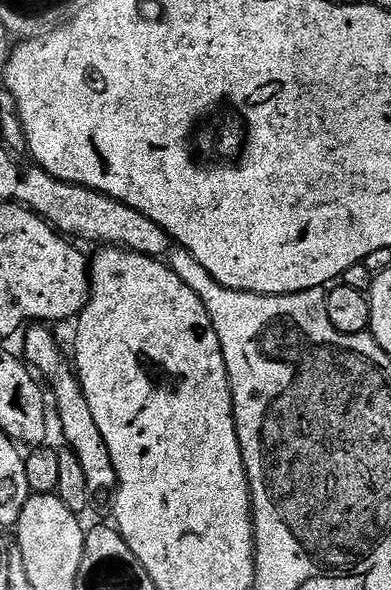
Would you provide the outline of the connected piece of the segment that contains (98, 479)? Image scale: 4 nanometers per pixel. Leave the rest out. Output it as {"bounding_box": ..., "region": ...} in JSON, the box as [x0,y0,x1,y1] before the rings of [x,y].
{"bounding_box":[23,325,116,492],"region":[[[32,325],[23,332],[23,335],[25,334],[23,358],[29,368],[39,372],[42,379],[42,374],[44,374],[43,382],[46,384],[47,390],[57,399],[56,411],[62,423],[62,433],[67,450],[72,451],[74,457],[78,457],[78,462],[82,465],[82,473],[86,473],[86,485],[89,492],[115,492],[116,470],[114,461],[110,457],[110,449],[106,449],[106,441],[102,441],[102,433],[98,433],[98,425],[94,422],[94,413],[90,413],[90,401],[86,401],[75,366],[70,362],[69,356],[68,359],[64,356],[64,351],[60,348],[60,343],[51,329],[53,330],[48,325]]]}

